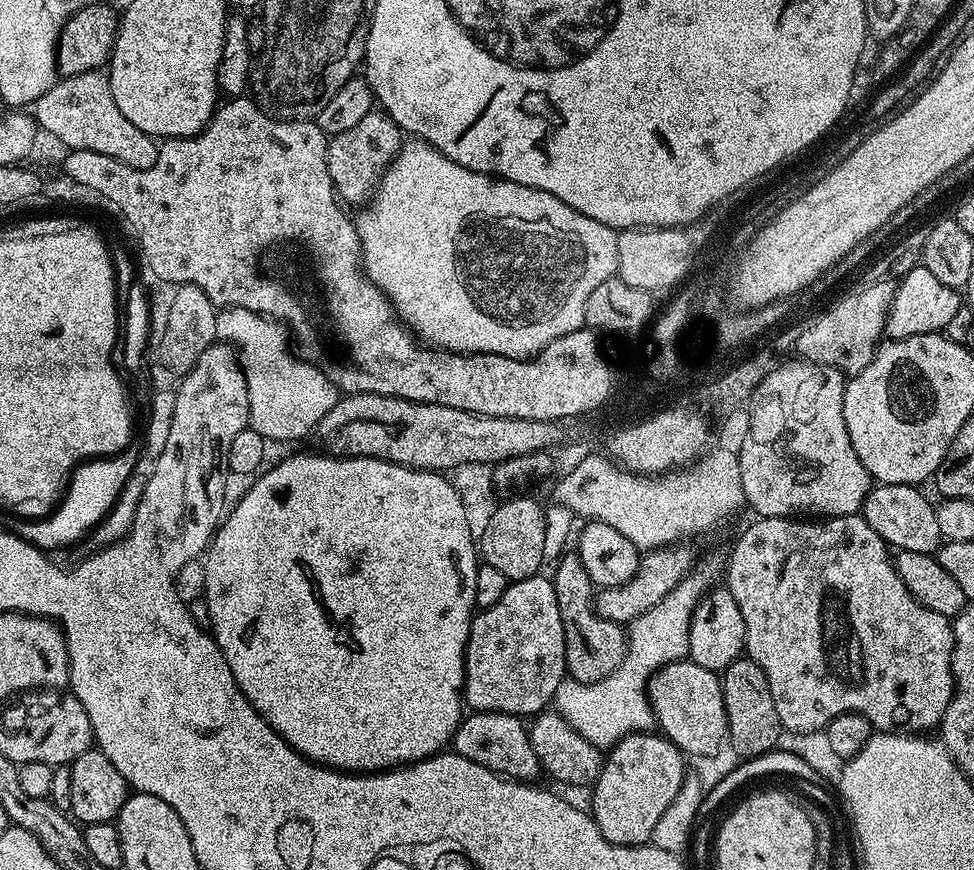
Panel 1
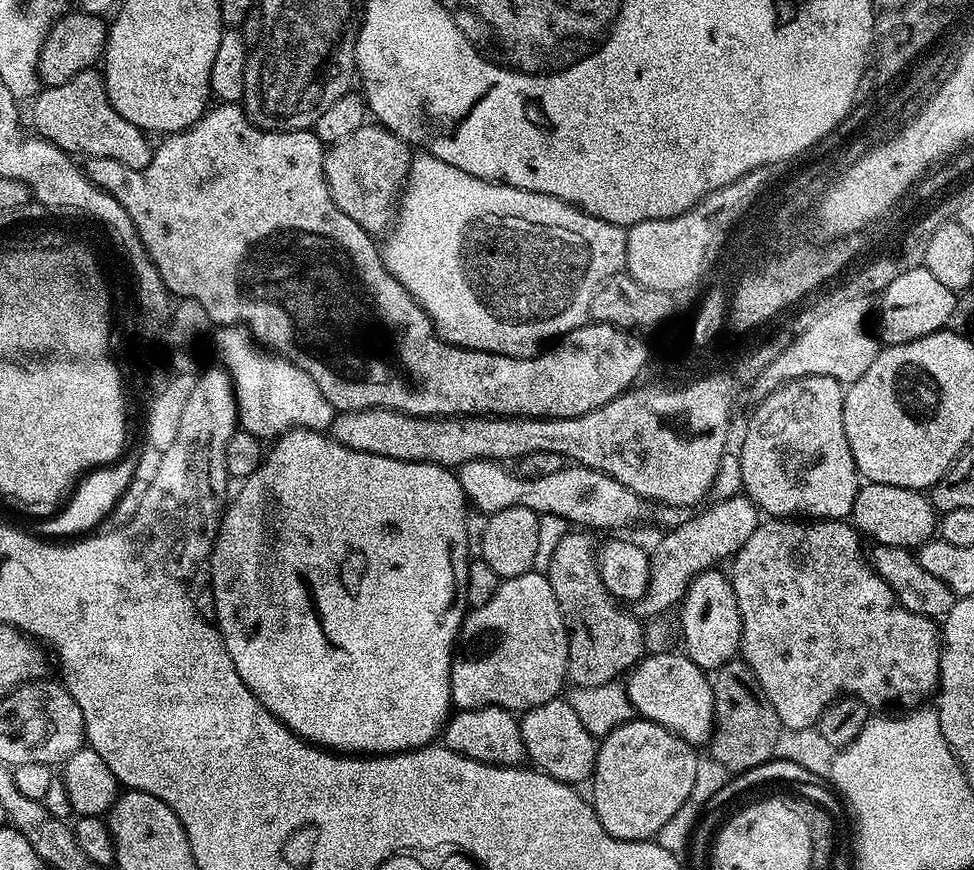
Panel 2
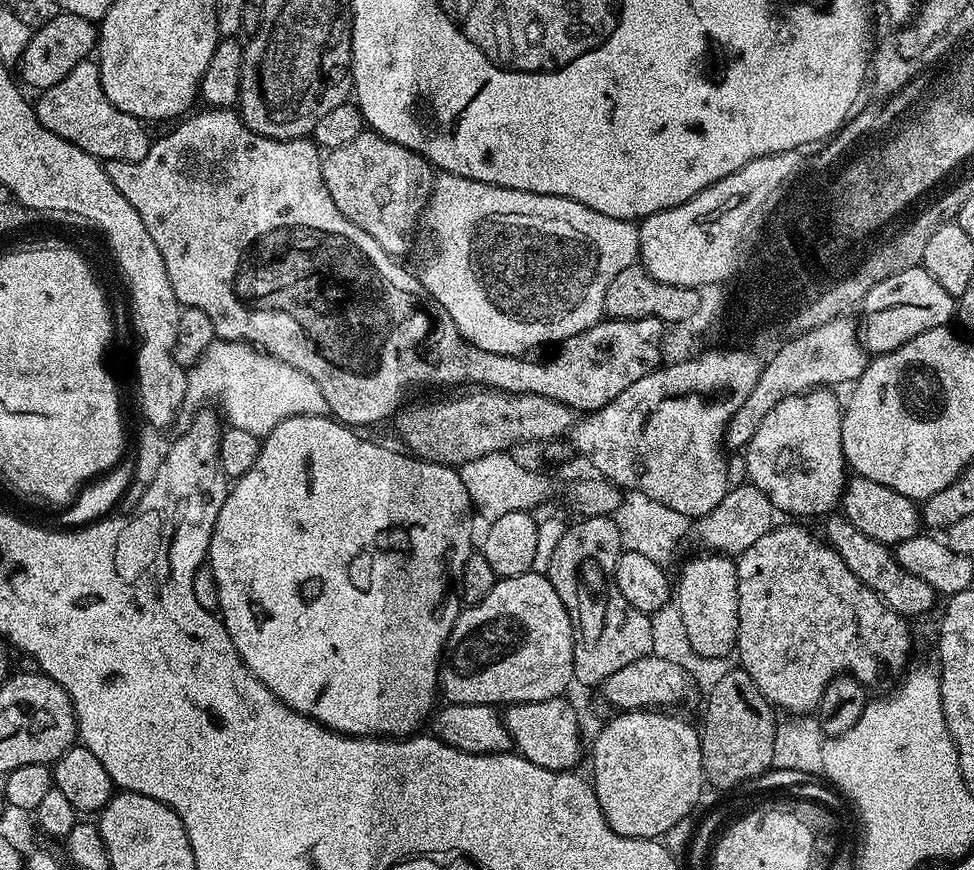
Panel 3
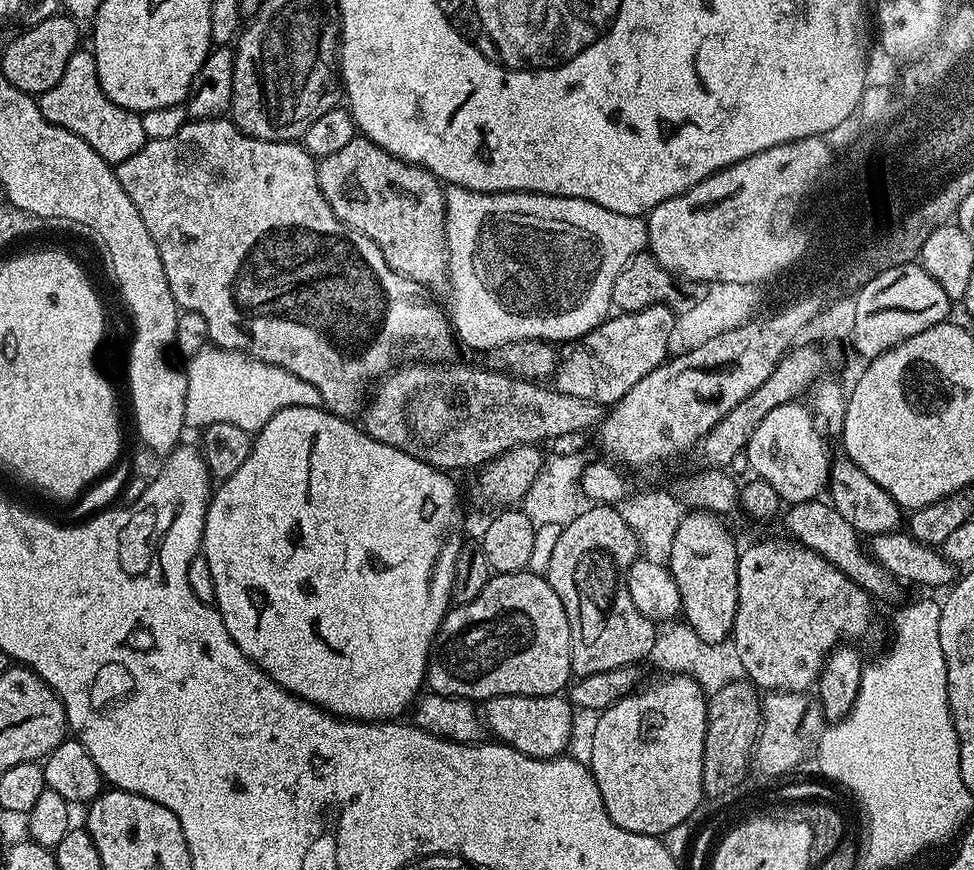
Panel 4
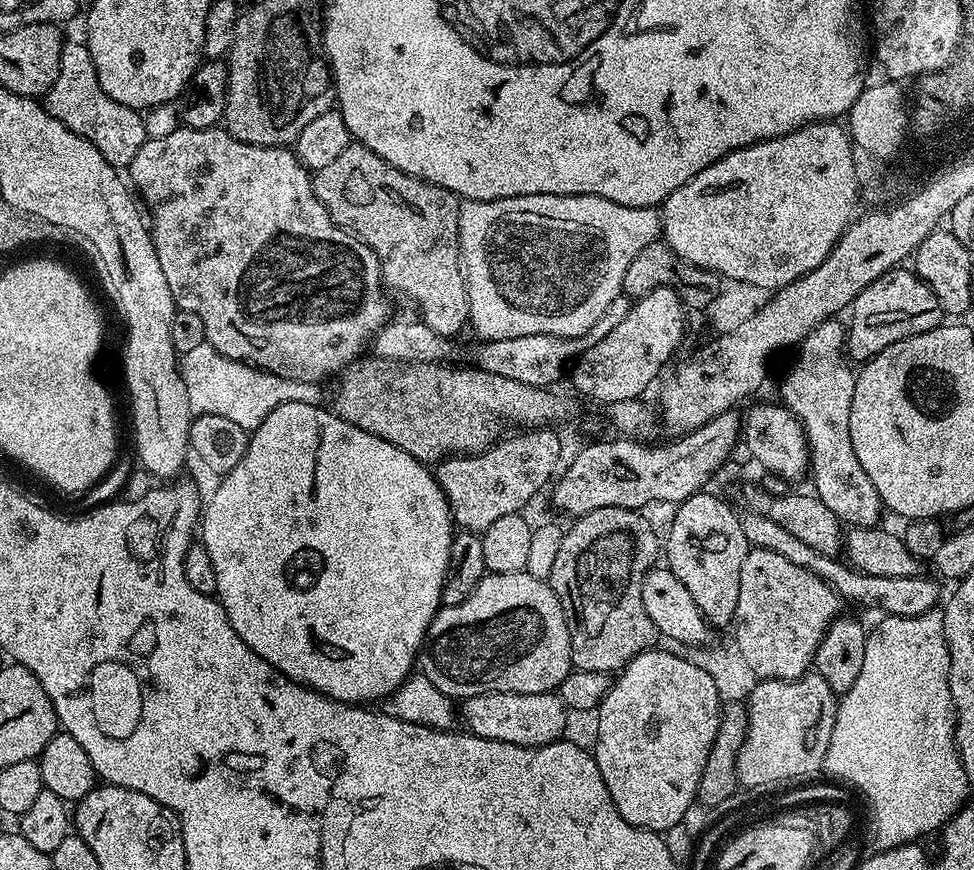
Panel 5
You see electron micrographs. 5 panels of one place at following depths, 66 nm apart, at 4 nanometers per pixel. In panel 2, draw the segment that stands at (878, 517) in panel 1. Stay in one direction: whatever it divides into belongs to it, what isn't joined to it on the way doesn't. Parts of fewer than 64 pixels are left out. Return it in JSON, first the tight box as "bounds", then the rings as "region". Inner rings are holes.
{"bounds":[850,482,938,550],"region":[[[871,482],[858,490],[850,520],[856,531],[867,539],[869,536],[872,542],[909,550],[919,549],[921,544],[933,539],[938,528],[938,513],[923,491]]]}

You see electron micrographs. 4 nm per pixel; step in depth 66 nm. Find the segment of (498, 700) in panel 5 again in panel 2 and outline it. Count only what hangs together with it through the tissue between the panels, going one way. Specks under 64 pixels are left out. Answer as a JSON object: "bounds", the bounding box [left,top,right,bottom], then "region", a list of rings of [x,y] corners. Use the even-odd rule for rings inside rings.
{"bounds":[519,698,598,786],"region":[[[557,698],[546,702],[542,706],[534,706],[528,709],[519,717],[520,733],[522,734],[522,742],[528,751],[527,759],[539,771],[553,776],[558,782],[563,784],[571,784],[580,786],[580,783],[591,781],[592,771],[596,765],[596,750],[598,747],[597,737],[591,736],[586,730],[586,726],[582,726],[582,718],[578,718],[578,714],[574,714],[574,706],[571,702],[564,698]]]}

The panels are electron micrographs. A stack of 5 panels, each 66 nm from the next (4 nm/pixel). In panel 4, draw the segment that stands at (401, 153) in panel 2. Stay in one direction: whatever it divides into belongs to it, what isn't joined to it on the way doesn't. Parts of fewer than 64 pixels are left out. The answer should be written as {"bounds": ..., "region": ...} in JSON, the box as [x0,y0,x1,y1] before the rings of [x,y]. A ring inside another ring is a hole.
{"bounds":[316,134,448,290],"region":[[[357,134],[342,150],[323,157],[316,173],[322,194],[326,202],[330,202],[330,210],[334,210],[343,224],[370,238],[397,274],[429,290],[445,287],[448,279],[445,189],[432,172],[417,164],[407,164]]]}

